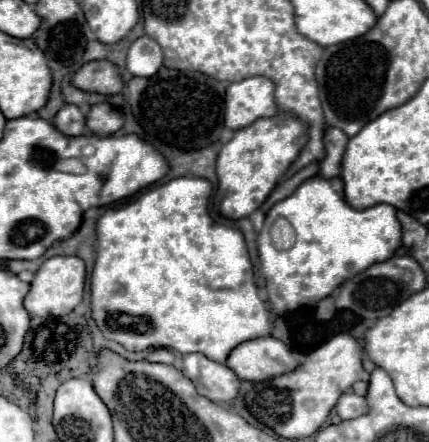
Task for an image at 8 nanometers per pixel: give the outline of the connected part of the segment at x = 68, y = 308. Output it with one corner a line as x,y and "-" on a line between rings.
76,256
48,258
40,266
30,284
30,292
24,298
24,308
28,310
30,316
42,316
42,318
58,318
62,314
70,314
82,302
84,280
86,280
86,266
80,258

